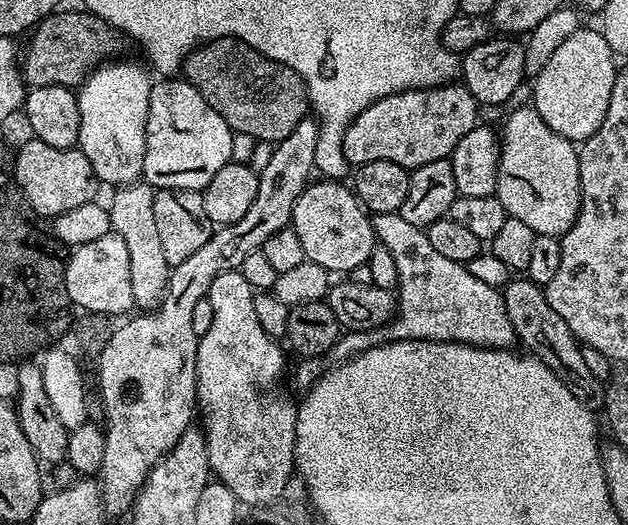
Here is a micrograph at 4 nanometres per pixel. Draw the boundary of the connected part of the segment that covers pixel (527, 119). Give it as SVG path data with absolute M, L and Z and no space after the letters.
M532 105L509 110L506 115L505 127L500 127L499 130L501 155L497 161L498 200L503 204L508 217L523 220L523 224L527 224L527 228L537 234L546 234L552 238L566 234L571 224L575 224L581 203L578 147L559 136L559 132L551 132L551 128L543 124L543 116L539 116L539 112Z

